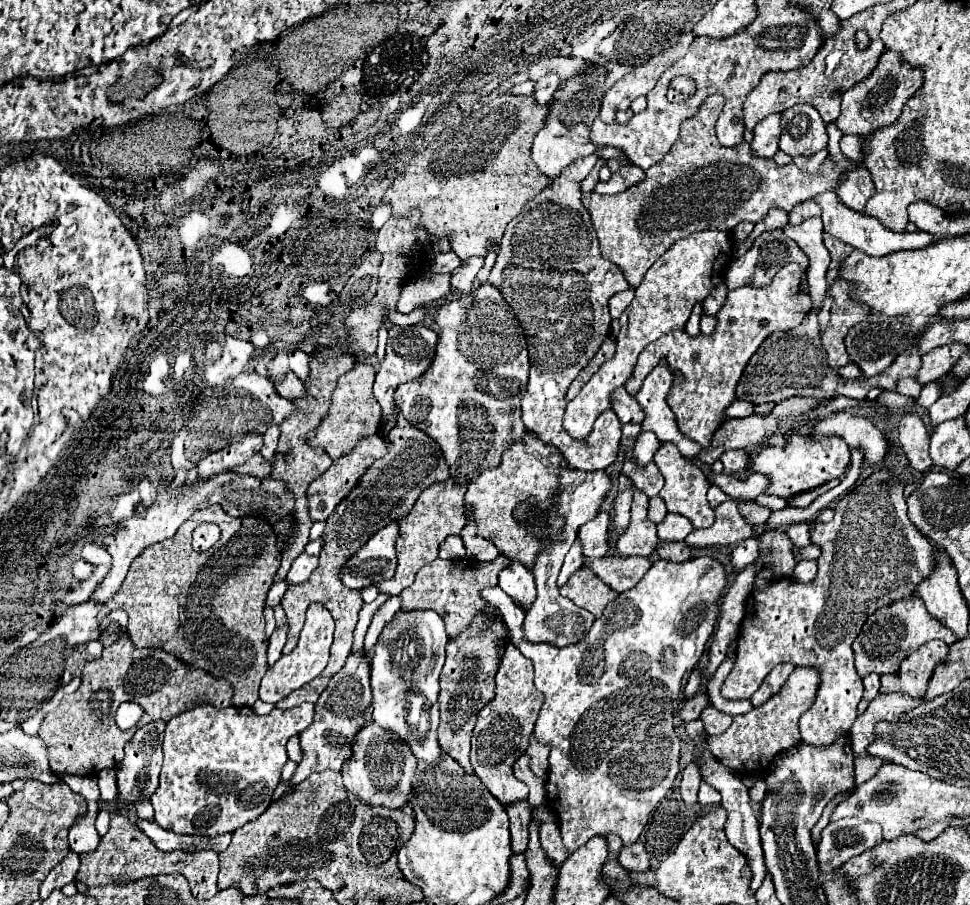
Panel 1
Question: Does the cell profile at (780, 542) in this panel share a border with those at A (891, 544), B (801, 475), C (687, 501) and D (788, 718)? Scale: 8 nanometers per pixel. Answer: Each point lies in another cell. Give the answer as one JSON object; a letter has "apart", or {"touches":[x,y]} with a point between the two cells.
{"A":{"touches":[784,577]},"B":"apart","C":"apart","D":"apart"}

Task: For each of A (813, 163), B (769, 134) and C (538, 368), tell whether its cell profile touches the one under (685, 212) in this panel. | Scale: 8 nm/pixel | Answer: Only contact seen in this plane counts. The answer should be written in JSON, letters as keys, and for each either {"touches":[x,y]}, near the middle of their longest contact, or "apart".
{"A":{"touches":[807,172]},"B":{"touches":[755,156]},"C":{"touches":[599,248]}}

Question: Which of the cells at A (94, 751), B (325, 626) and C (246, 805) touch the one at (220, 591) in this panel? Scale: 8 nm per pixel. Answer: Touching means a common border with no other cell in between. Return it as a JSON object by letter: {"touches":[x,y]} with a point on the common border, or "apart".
{"A":{"touches":[185,662]},"B":{"touches":[260,681]},"C":{"touches":[242,706]}}

